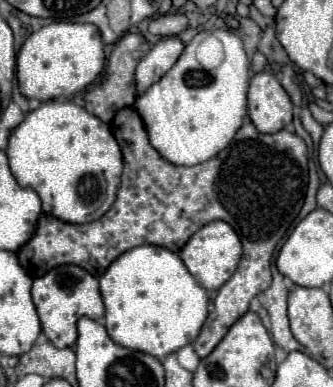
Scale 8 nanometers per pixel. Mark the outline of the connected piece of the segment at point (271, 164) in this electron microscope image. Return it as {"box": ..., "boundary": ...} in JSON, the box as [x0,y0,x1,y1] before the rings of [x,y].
{"box":[17,108,307,358],"boundary":[[[135,108],[119,110],[115,114],[115,118],[111,120],[111,130],[113,130],[117,142],[121,144],[123,162],[125,162],[121,186],[119,186],[113,206],[101,218],[87,222],[87,224],[69,224],[69,222],[63,222],[49,214],[41,214],[33,238],[17,252],[19,264],[25,268],[25,272],[31,278],[43,276],[45,272],[49,272],[51,268],[61,266],[61,264],[81,266],[83,270],[87,270],[89,274],[99,278],[117,256],[121,256],[123,252],[127,252],[135,246],[155,244],[155,246],[163,246],[171,252],[179,252],[181,246],[191,238],[191,234],[195,234],[195,230],[199,230],[207,222],[213,222],[213,220],[227,222],[241,238],[243,258],[241,258],[235,274],[221,286],[221,290],[213,302],[213,310],[209,312],[209,316],[201,328],[201,334],[193,342],[195,352],[201,358],[205,358],[221,342],[221,338],[231,328],[231,324],[249,310],[251,298],[255,298],[257,294],[261,294],[263,290],[267,290],[271,286],[271,268],[269,266],[271,266],[275,246],[287,234],[287,230],[293,226],[293,222],[305,202],[307,146],[305,146],[303,138],[299,138],[297,134],[293,134],[285,128],[275,134],[261,134],[255,130],[253,124],[243,124],[239,128],[239,132],[235,134],[233,142],[225,150],[221,150],[215,158],[201,162],[197,166],[185,168],[185,166],[175,166],[159,156],[159,152],[149,144],[143,120]]]}

